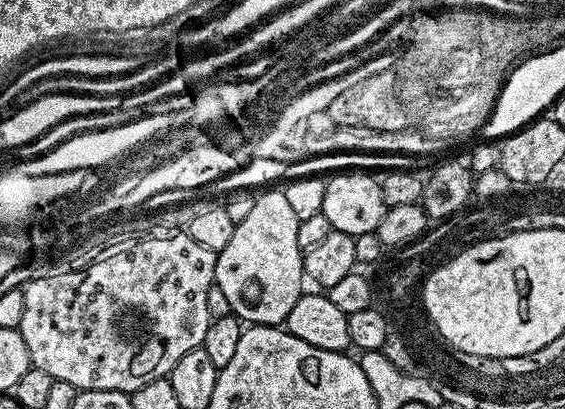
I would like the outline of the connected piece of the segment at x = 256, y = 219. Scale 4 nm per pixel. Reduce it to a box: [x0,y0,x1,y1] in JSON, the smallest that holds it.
[215,189,305,327]

